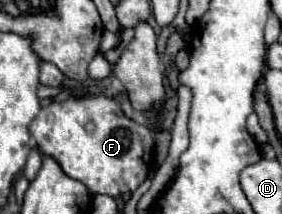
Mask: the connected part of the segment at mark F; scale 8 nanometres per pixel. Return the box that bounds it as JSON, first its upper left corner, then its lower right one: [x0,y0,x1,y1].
[29,94,155,198]

